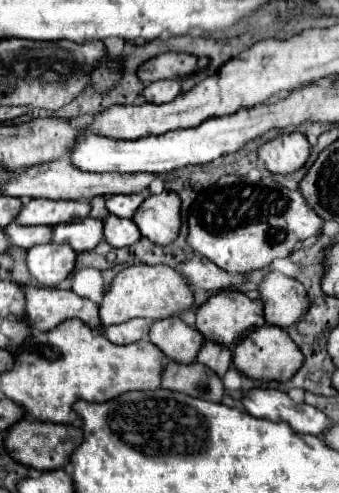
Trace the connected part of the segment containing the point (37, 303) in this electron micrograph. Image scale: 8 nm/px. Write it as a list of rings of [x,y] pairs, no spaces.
[[[26,286],[26,318],[28,324],[32,324],[34,330],[46,332],[62,324],[70,318],[80,318],[90,328],[96,328],[100,334],[104,332],[104,326],[98,316],[98,308],[92,300],[80,298],[72,290],[62,288],[36,288]]]

